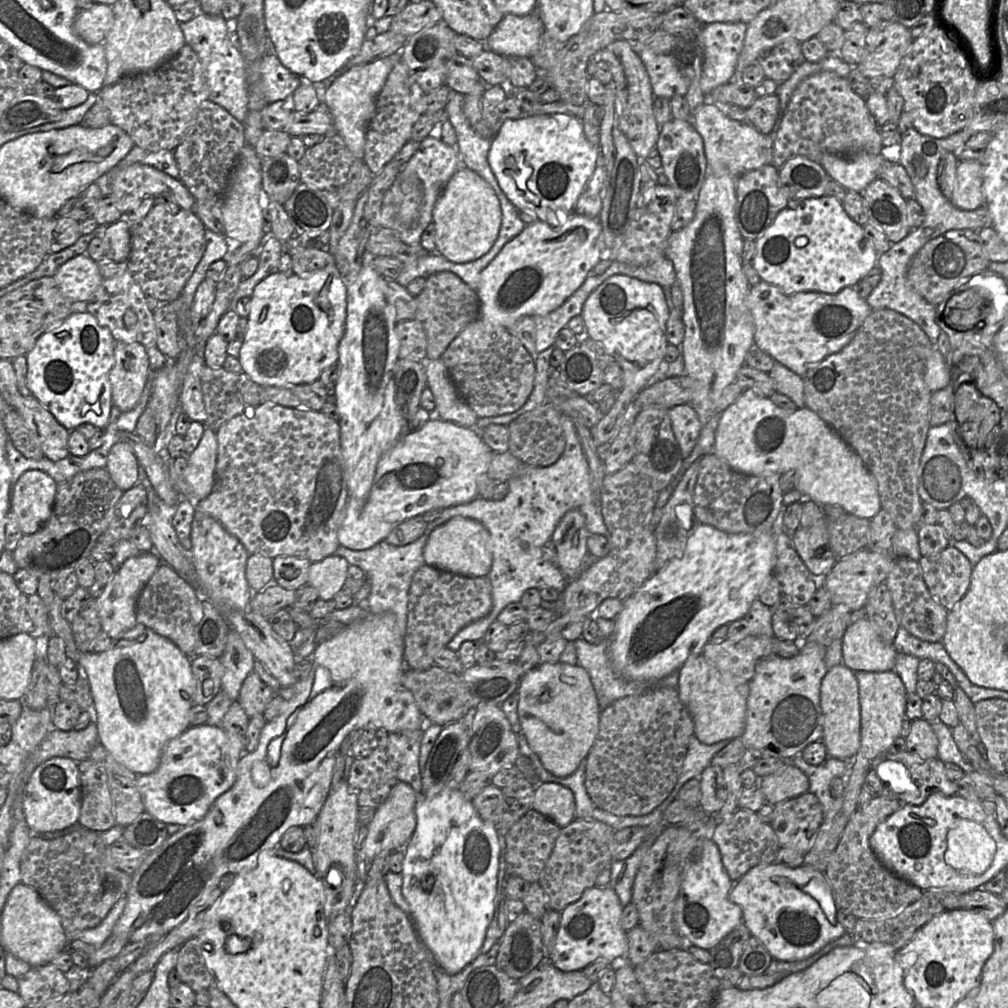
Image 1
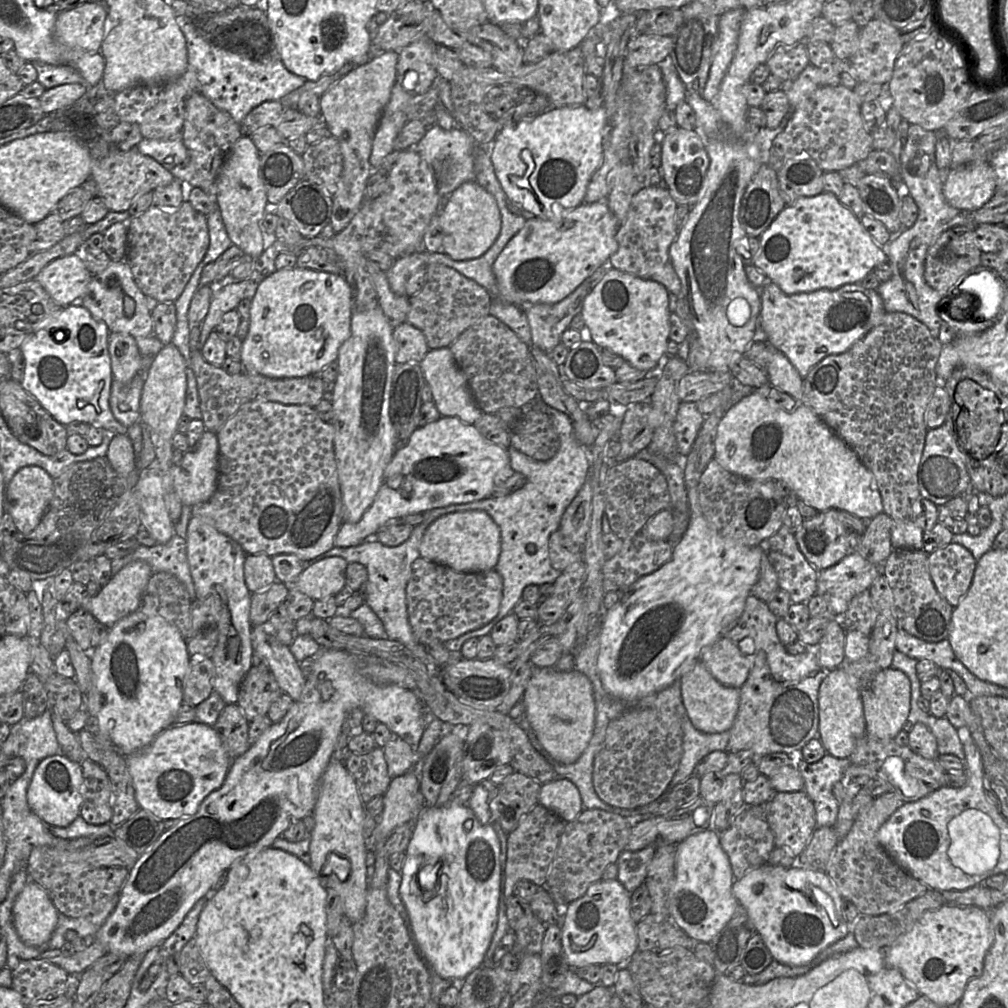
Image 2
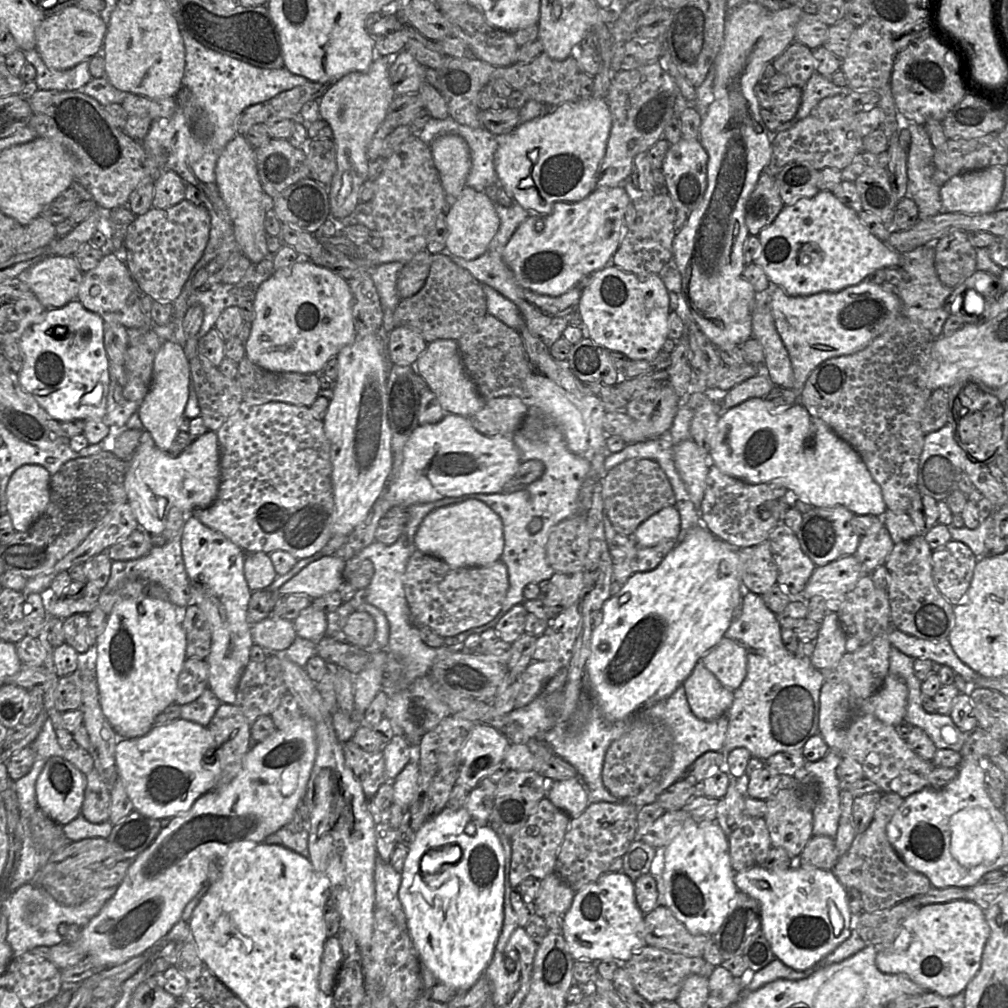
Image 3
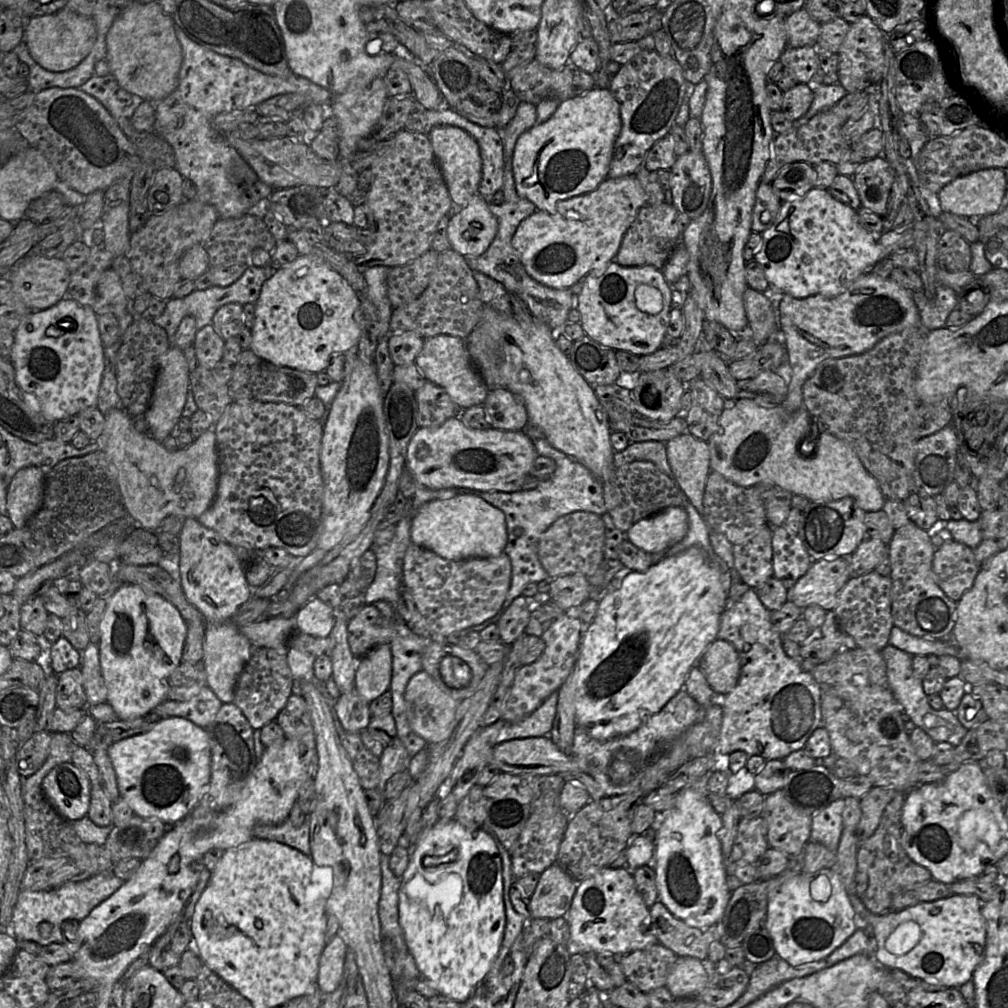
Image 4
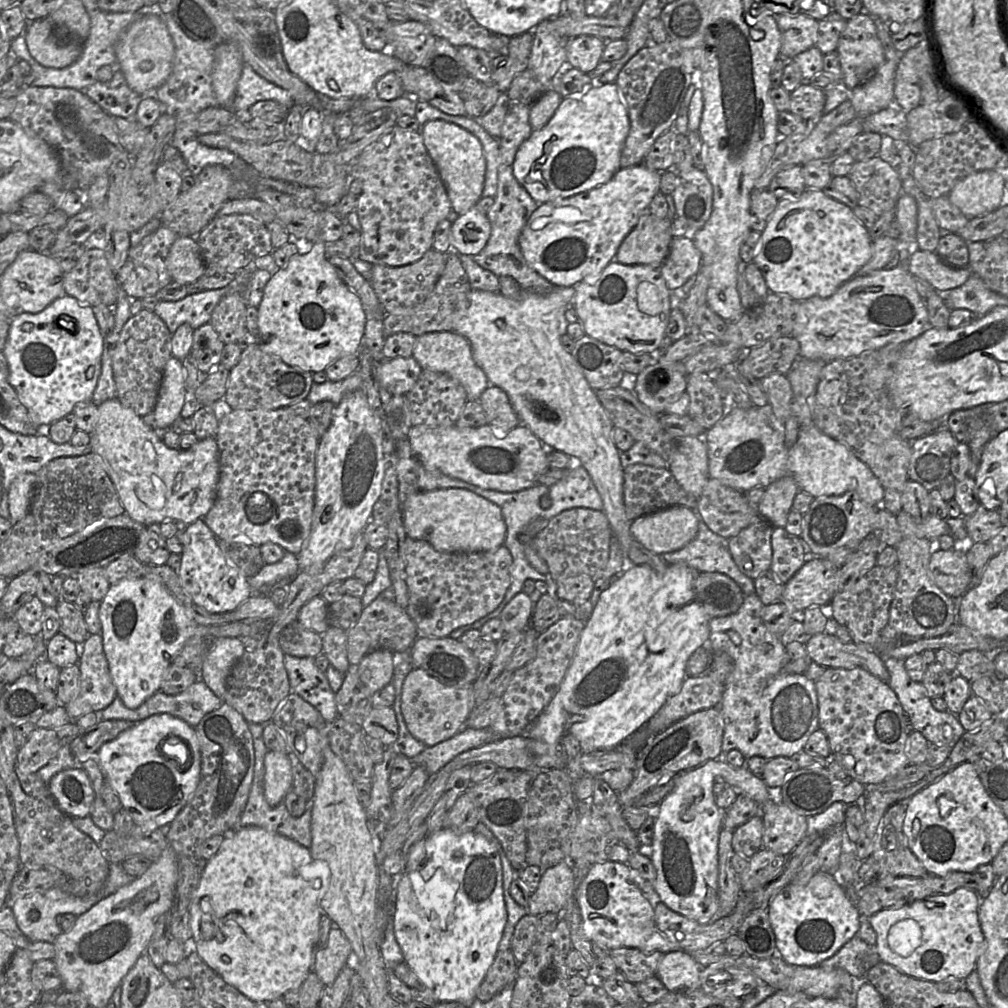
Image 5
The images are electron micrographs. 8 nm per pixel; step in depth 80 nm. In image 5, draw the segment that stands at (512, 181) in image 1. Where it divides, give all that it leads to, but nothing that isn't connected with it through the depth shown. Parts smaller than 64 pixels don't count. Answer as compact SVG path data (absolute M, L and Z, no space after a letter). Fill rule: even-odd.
M611 82L591 85L579 94L563 97L549 122L541 129L534 130L521 144L513 163L513 174L538 204L586 192L608 182L620 168L621 151L629 130L627 106L617 84ZM549 141L551 147L547 158L543 163L539 163L539 158L545 154L544 147Z

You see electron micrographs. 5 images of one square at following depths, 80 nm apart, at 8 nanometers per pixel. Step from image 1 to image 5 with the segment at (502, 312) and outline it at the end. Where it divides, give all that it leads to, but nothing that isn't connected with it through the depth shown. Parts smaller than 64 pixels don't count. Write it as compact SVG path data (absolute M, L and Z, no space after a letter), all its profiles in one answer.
M641 163L631 167L619 168L608 182L591 190L581 192L570 197L560 198L540 204L529 217L518 238L518 245L525 260L531 268L533 268L538 274L554 285L554 287L571 287L581 281L592 281L592 279L598 278L604 268L611 261L615 260L616 253L622 241L638 223L640 217L643 214L648 213L648 207L651 201L653 200L654 196L660 192L660 177L661 172L650 170L643 163Z

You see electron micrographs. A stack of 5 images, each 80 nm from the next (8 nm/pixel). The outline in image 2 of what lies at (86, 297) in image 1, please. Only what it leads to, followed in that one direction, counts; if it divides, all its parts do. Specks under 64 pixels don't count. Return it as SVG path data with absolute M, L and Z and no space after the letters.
M80 252L53 260L34 279L59 306L66 307L82 298L91 277Z

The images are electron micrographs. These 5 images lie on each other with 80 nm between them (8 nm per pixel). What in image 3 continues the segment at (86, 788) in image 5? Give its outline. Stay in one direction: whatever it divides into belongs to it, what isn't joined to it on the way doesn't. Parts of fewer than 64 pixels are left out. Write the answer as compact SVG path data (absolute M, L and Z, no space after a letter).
M51 757L35 784L38 807L61 826L81 813L86 776L62 757Z

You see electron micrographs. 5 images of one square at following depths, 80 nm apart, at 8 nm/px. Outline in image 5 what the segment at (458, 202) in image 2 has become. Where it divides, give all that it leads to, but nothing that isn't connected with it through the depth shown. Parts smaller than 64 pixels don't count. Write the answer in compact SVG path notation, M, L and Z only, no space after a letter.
M474 206L452 223L451 249L458 254L475 256L485 247L490 233L487 215Z

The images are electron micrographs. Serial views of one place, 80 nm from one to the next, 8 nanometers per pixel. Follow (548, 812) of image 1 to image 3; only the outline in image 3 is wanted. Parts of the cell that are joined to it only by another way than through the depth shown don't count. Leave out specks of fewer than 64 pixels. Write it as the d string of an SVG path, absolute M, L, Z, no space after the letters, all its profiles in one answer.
M576 778L551 782L546 797L570 818L578 817L589 805L587 791Z

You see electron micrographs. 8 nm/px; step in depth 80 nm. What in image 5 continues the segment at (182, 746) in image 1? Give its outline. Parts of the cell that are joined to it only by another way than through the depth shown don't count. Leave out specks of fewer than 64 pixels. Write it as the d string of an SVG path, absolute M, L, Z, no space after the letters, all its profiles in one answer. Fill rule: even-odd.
M155 714L134 723L114 740L103 744L94 759L97 760L105 781L117 793L123 808L143 830L170 825L191 799L200 781L201 748L196 731L171 714ZM170 737L179 738L189 748L190 759L182 768L161 752L162 743Z

